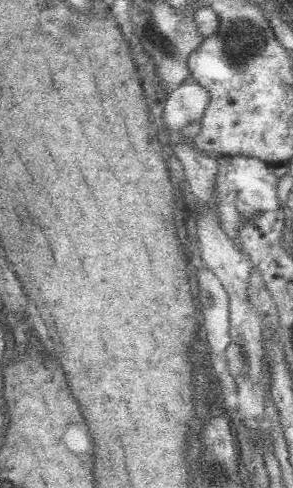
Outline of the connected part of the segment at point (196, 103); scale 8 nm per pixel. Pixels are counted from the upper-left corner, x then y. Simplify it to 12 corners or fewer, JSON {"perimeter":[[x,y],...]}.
{"perimeter":[[188,77],[159,102],[168,133],[197,123],[208,91]]}

